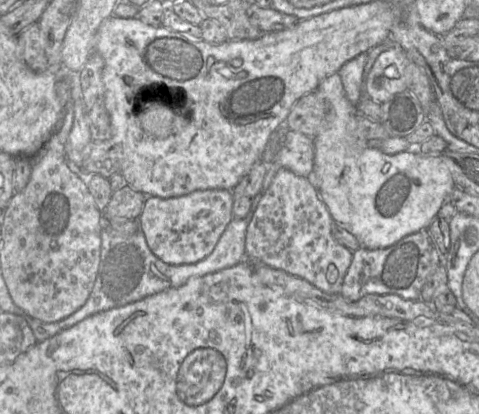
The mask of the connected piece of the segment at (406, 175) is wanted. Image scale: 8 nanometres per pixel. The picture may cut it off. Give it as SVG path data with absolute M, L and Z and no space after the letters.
M335 73L327 78L325 78L318 86L317 90L323 94L328 102L328 112L323 119L320 126L320 132L313 138L314 143L314 165L313 171L309 175L308 179L318 190L321 200L326 205L332 219L341 224L345 229L351 232L360 242L360 247L364 247L370 250L383 249L395 245L404 237L419 232L421 230L427 230L432 221L442 207L442 205L448 201L450 195L455 190L456 186L453 181L451 172L444 162L444 157L440 156L424 156L415 153L413 150L408 150L405 152L400 152L394 155L387 155L383 153L378 148L360 148L355 145L354 130L356 128L356 108L348 100L345 95L345 90L338 73Z

